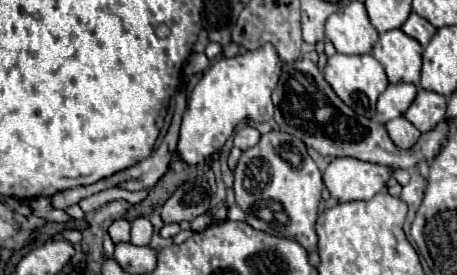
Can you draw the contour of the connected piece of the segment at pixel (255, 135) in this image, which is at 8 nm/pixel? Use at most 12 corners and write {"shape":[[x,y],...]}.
{"shape":[[243,126],[235,134],[235,146],[249,150],[259,142],[255,128]]}

